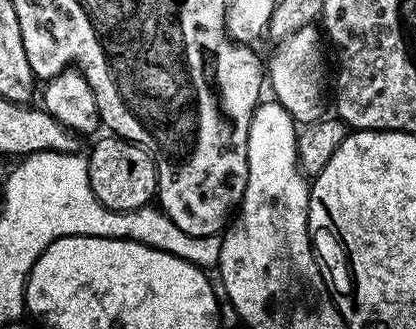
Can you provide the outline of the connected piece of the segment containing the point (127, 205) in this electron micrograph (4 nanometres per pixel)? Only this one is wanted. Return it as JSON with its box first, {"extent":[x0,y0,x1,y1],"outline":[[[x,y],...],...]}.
{"extent":[88,137,158,211],"outline":[[[106,137],[88,151],[88,177],[92,193],[108,209],[113,211],[135,211],[147,206],[157,196],[158,174],[151,155],[140,145],[126,139]]]}

